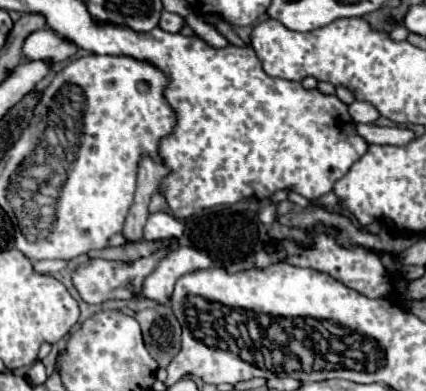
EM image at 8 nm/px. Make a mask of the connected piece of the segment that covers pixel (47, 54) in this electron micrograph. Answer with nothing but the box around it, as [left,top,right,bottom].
[21,28,77,64]

